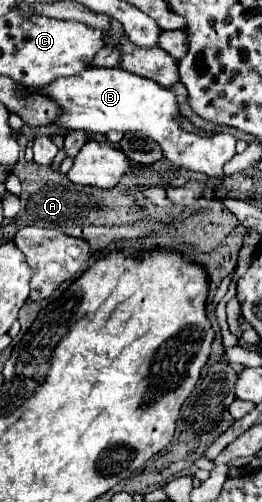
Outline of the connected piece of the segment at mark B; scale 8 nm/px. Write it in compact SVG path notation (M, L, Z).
M89 67L83 73L75 75L75 77L59 77L57 81L53 81L47 89L39 91L51 99L55 99L61 107L61 117L55 121L59 127L65 127L69 131L89 131L93 135L105 135L109 131L119 131L119 133L145 133L149 135L153 141L159 143L159 147L163 149L163 157L179 169L189 169L189 171L201 171L205 175L221 175L223 173L223 165L227 161L231 161L231 157L235 155L235 137L229 133L213 133L211 137L201 137L193 131L185 131L181 125L181 119L185 119L181 115L179 103L175 93L171 93L169 89L161 87L159 83L147 79L147 77L139 77L133 73L123 71L121 67L113 67L113 69L99 69L99 67Z

